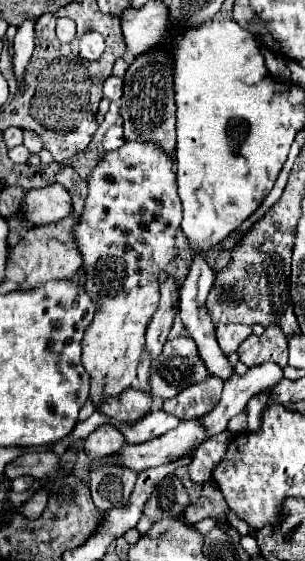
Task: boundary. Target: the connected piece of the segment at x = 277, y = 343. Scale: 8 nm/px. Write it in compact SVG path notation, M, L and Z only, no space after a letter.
M271 324L261 336L247 336L239 350L239 360L247 366L257 366L261 362L277 362L281 368L287 366L287 336L279 326Z

